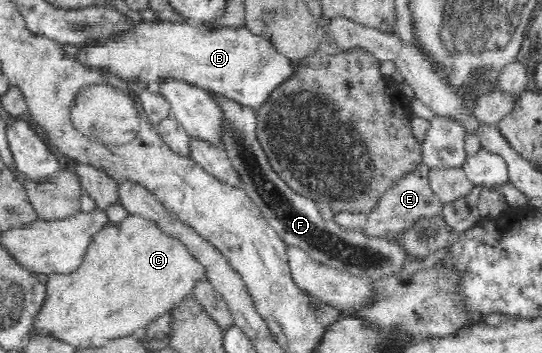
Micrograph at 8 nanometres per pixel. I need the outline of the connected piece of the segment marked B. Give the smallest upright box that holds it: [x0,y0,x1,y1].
[74,22,296,108]

